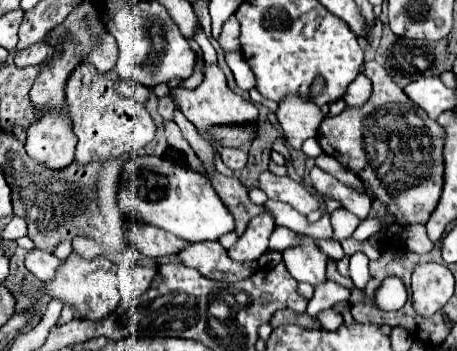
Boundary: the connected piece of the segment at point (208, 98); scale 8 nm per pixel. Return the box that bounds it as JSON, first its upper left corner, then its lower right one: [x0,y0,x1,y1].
[174,66,258,146]

